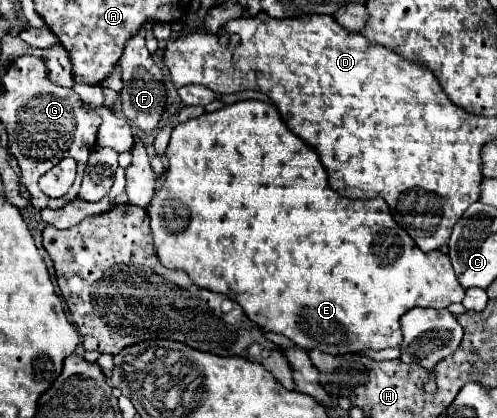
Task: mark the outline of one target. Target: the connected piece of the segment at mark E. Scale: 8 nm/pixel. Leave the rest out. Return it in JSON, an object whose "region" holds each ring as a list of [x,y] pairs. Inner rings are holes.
{"region":[[[239,101],[233,105],[225,105],[219,111],[213,113],[203,113],[197,119],[189,119],[185,123],[179,123],[173,133],[171,141],[165,149],[165,155],[169,159],[167,173],[165,173],[165,183],[153,197],[153,201],[147,207],[149,219],[151,219],[151,229],[155,237],[155,247],[161,263],[169,269],[185,269],[187,275],[193,279],[195,285],[201,285],[205,289],[211,289],[215,293],[227,295],[229,299],[237,301],[243,309],[245,315],[257,323],[259,327],[267,331],[275,331],[291,339],[295,345],[303,349],[321,349],[331,355],[345,355],[345,353],[361,353],[363,349],[387,349],[387,347],[399,347],[401,343],[401,315],[407,313],[413,307],[444,309],[451,303],[463,301],[465,291],[461,289],[451,261],[447,255],[441,251],[429,251],[423,253],[417,249],[415,241],[393,221],[387,203],[381,197],[375,199],[347,199],[335,193],[329,183],[327,183],[327,173],[325,167],[321,165],[317,153],[305,145],[295,133],[289,133],[287,125],[281,121],[277,109],[269,105],[267,101]]]}

